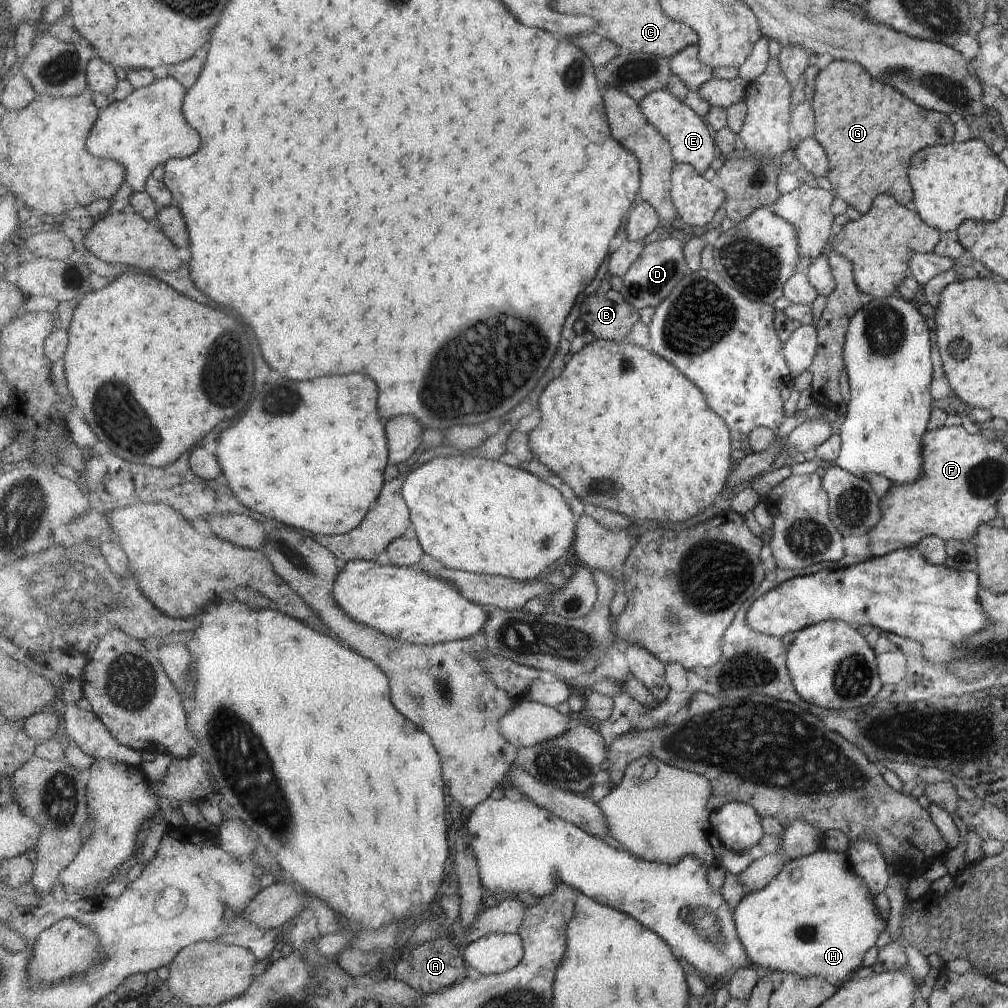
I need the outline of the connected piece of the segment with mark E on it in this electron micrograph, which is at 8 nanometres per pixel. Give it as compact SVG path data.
M667 89L649 94L641 103L645 117L669 140L677 163L693 166L700 174L705 174L713 162L722 157L716 146L716 134L701 114L691 110L687 104L680 102Z

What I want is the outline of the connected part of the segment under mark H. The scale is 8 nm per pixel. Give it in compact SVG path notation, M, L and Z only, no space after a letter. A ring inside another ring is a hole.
M819 848L811 854L783 864L781 872L761 890L747 894L735 906L737 938L750 962L763 968L781 970L801 978L818 976L838 984L861 967L861 959L874 946L879 931L886 928L872 903L873 896L851 872L846 854Z

